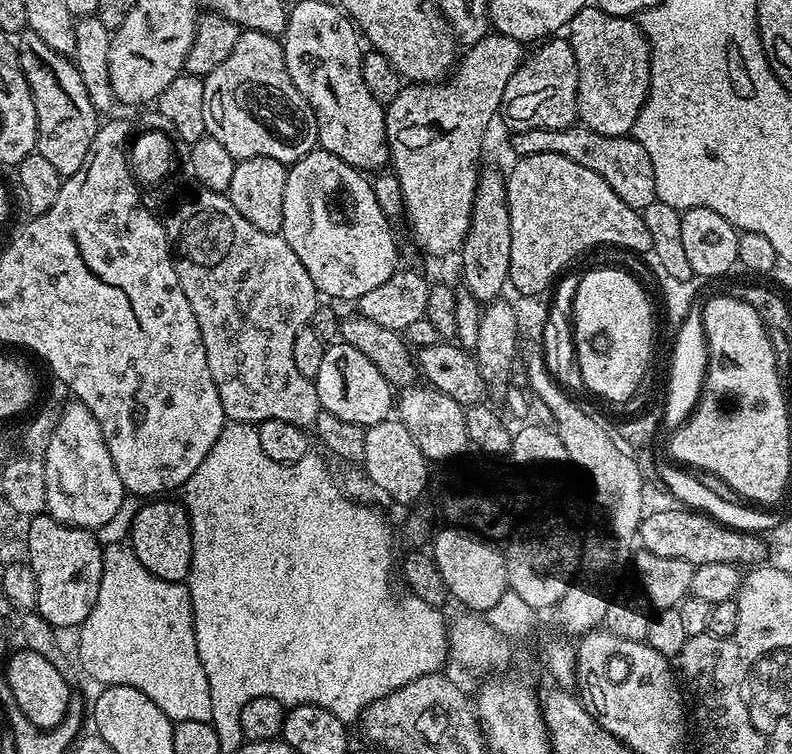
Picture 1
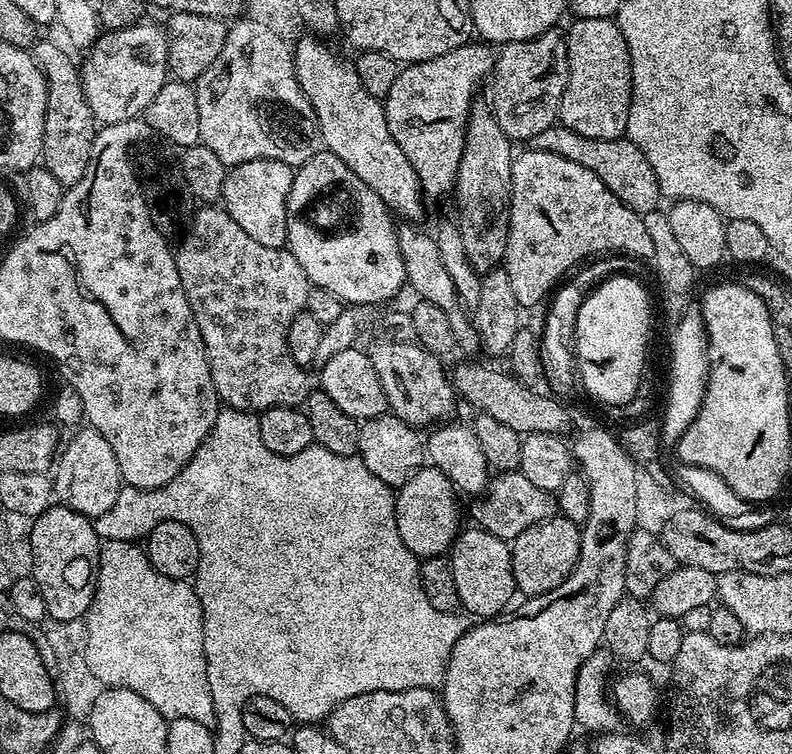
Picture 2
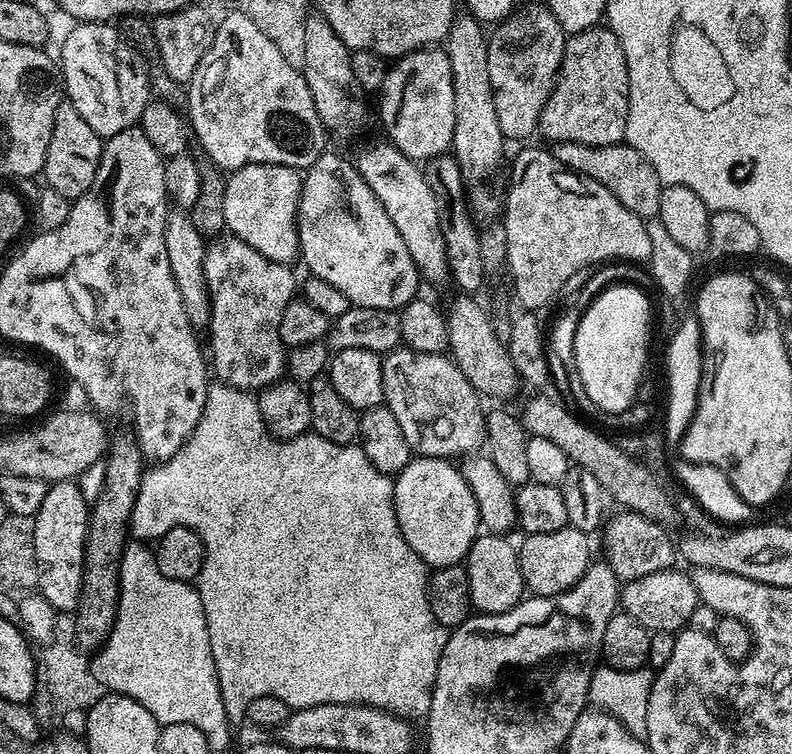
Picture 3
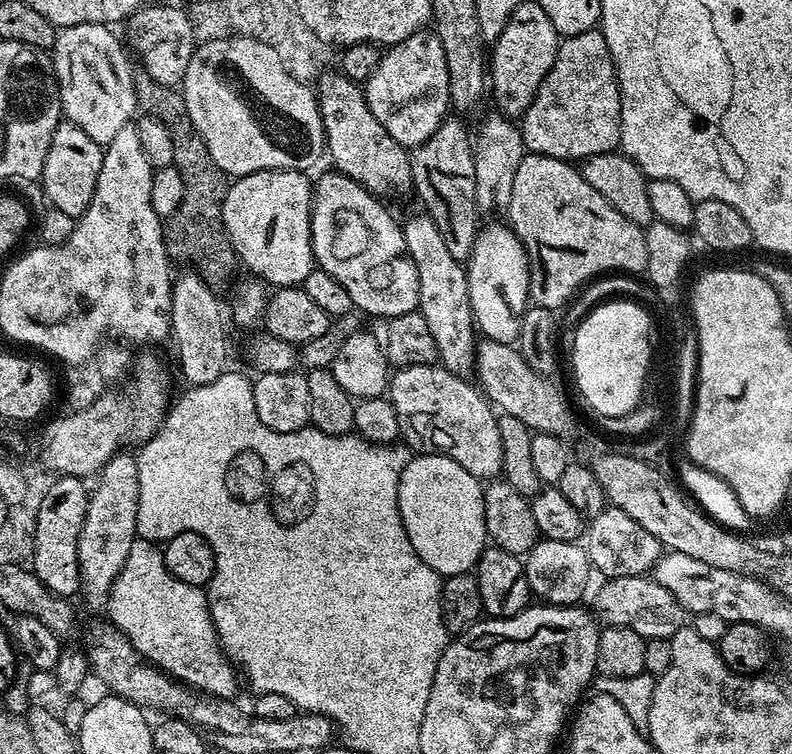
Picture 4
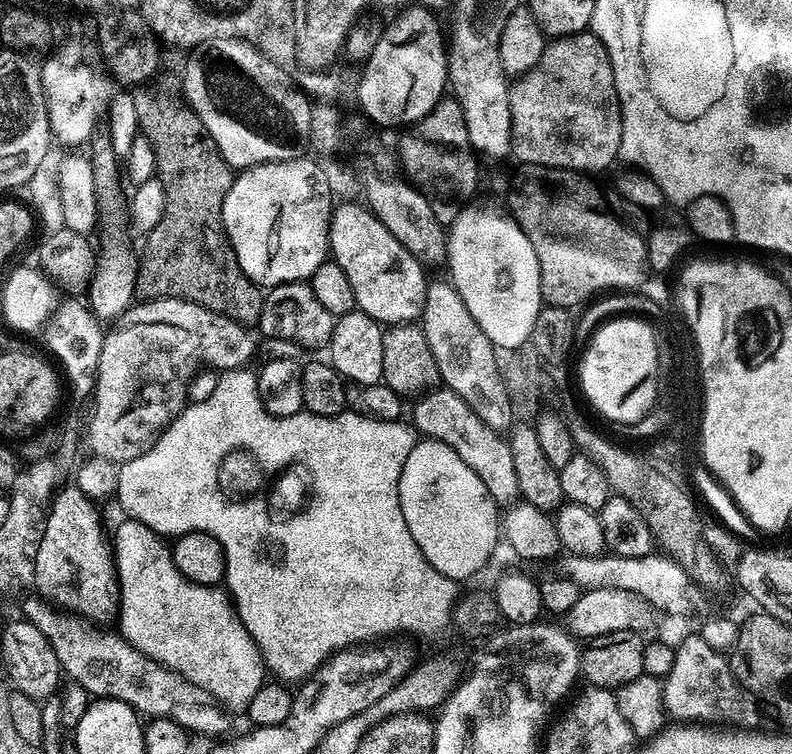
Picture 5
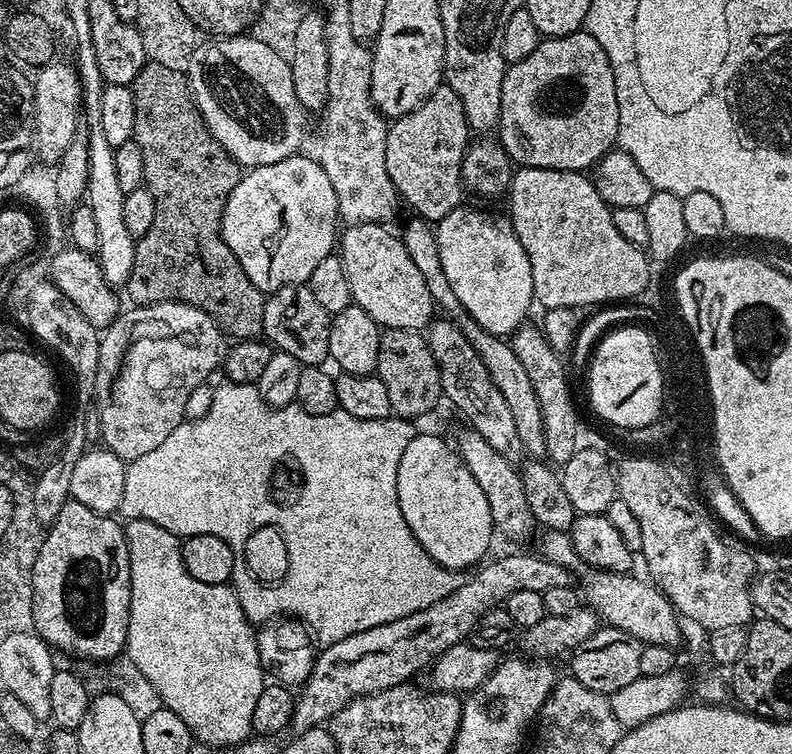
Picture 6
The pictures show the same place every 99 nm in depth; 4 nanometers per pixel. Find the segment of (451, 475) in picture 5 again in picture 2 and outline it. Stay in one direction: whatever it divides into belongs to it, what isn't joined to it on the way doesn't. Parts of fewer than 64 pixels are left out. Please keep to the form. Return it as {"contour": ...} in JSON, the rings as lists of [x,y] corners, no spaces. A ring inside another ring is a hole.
{"contour":[[[421,467],[403,487],[397,489],[395,497],[396,529],[406,548],[418,558],[445,555],[461,527],[458,493],[448,477],[437,468]]]}

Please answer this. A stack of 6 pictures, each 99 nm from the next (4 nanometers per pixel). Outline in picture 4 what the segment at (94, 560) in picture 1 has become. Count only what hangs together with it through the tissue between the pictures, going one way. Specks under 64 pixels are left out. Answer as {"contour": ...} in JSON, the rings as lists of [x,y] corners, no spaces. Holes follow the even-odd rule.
{"contour":[[[57,475],[50,490],[42,498],[36,515],[36,537],[34,538],[33,556],[30,561],[31,571],[38,579],[57,594],[69,594],[77,591],[80,578],[78,540],[86,518],[89,489],[84,489],[85,481],[78,476]]]}

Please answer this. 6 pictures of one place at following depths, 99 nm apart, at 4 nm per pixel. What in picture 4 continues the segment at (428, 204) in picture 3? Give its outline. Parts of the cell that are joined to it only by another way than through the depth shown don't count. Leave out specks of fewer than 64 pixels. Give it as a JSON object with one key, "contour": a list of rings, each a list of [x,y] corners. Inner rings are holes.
{"contour":[[[421,214],[412,216],[402,224],[406,238],[406,250],[418,270],[418,294],[420,302],[418,310],[422,318],[426,318],[426,326],[430,326],[430,334],[434,334],[434,342],[438,345],[439,363],[452,373],[469,377],[476,366],[476,346],[478,343],[478,329],[473,316],[470,298],[468,297],[468,280],[465,265],[450,254],[446,241],[442,239],[442,230],[433,222],[431,216]]]}

